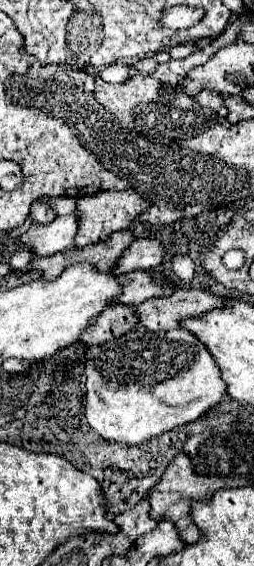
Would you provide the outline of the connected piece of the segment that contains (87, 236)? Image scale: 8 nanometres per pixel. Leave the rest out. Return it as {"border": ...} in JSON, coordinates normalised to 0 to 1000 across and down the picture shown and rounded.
{"border":[[[528,334],[402,337],[402,341],[378,341],[378,345],[339,345],[339,348],[299,352],[299,369],[307,369],[307,383],[315,383],[299,436],[339,436],[354,429],[417,426],[433,419],[433,412],[512,401],[512,394],[528,394],[535,383],[559,380],[583,366],[591,366],[591,359],[575,352],[559,352]]]}

